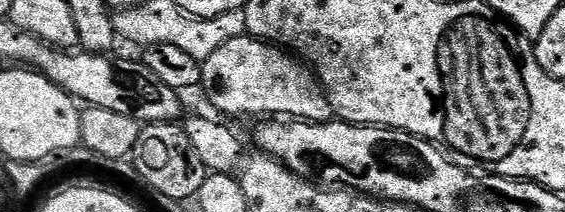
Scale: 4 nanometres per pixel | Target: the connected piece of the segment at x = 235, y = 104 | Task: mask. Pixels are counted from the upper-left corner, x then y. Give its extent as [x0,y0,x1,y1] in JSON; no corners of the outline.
[200,34,332,123]

